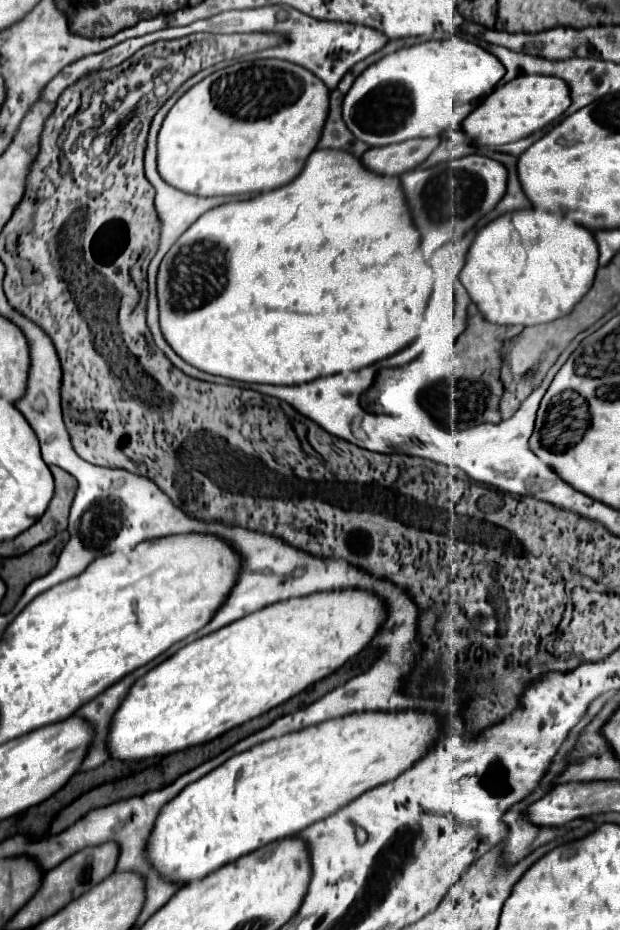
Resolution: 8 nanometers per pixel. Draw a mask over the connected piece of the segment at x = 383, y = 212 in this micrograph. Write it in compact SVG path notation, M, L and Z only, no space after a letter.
M314 150L308 156L308 162L298 178L290 184L276 190L258 194L250 200L236 200L202 214L168 250L160 264L158 272L158 304L160 304L160 326L168 344L182 356L188 364L216 376L240 380L240 382L258 382L258 384L278 384L294 386L306 384L322 376L360 370L378 360L384 360L400 350L404 350L418 334L418 328L424 320L428 308L434 272L424 260L420 250L420 232L412 224L408 212L408 202L404 200L404 190L400 188L398 176L376 176L368 172L360 158L350 152L336 150Z

